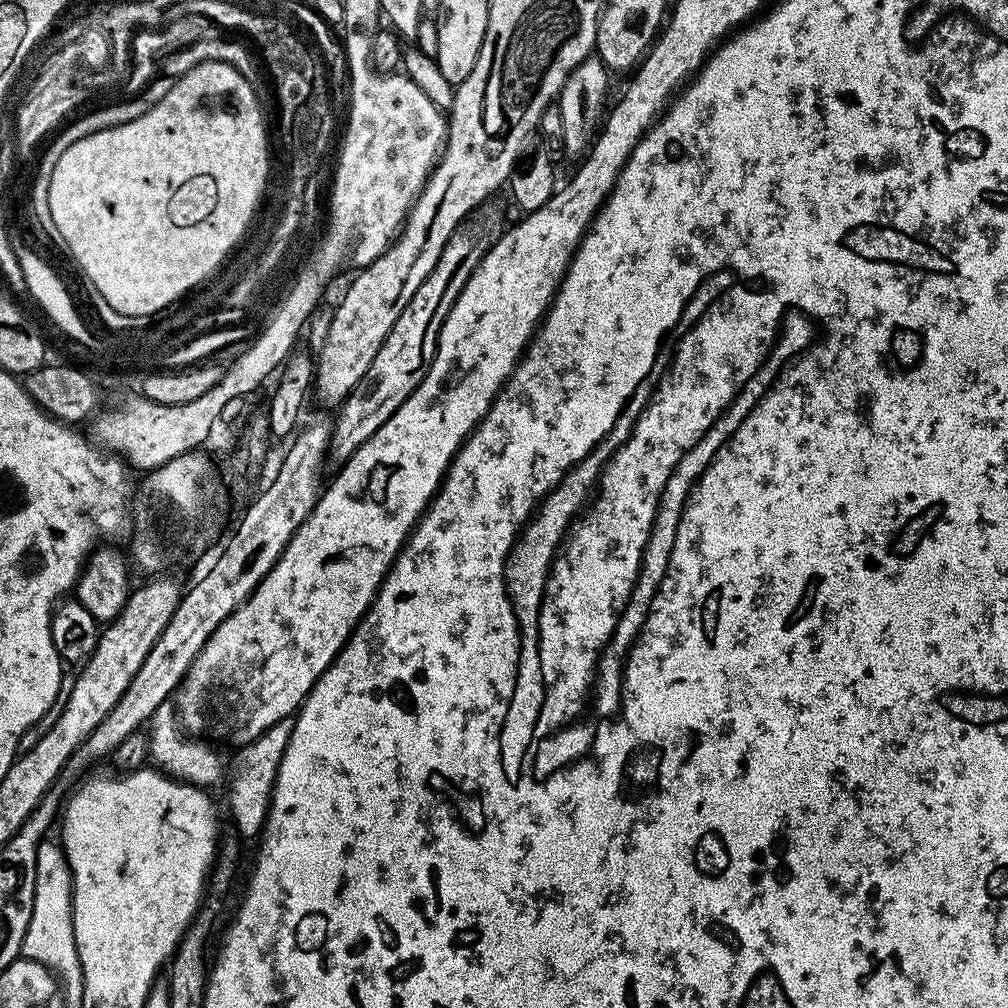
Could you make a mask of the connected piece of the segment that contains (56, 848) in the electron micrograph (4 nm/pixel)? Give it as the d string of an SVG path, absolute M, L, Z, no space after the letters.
M51 839L41 840L36 851L36 893L30 914L30 926L20 947L20 956L25 960L40 963L55 974L68 1002L79 1002L84 993L84 975L74 942L72 925L72 871L64 859L59 843Z

